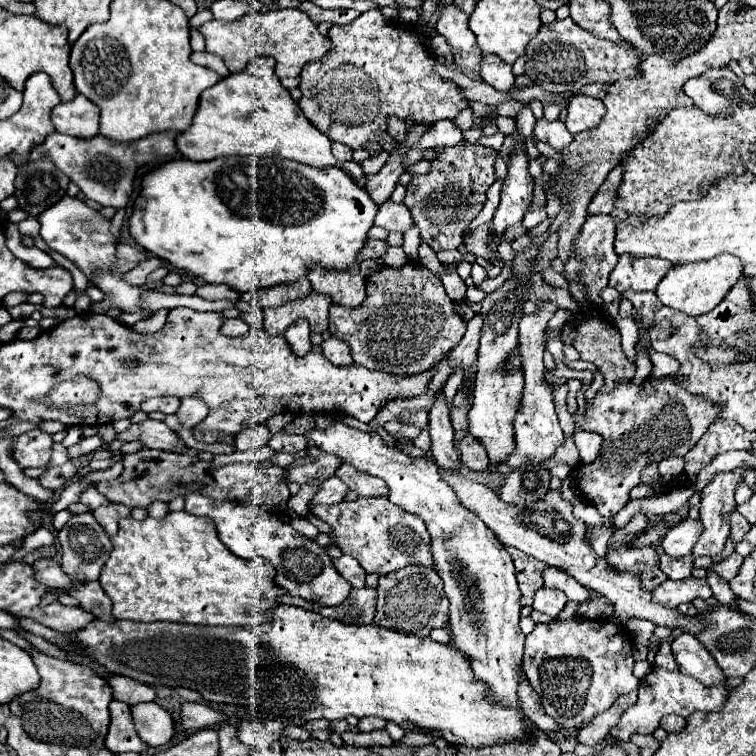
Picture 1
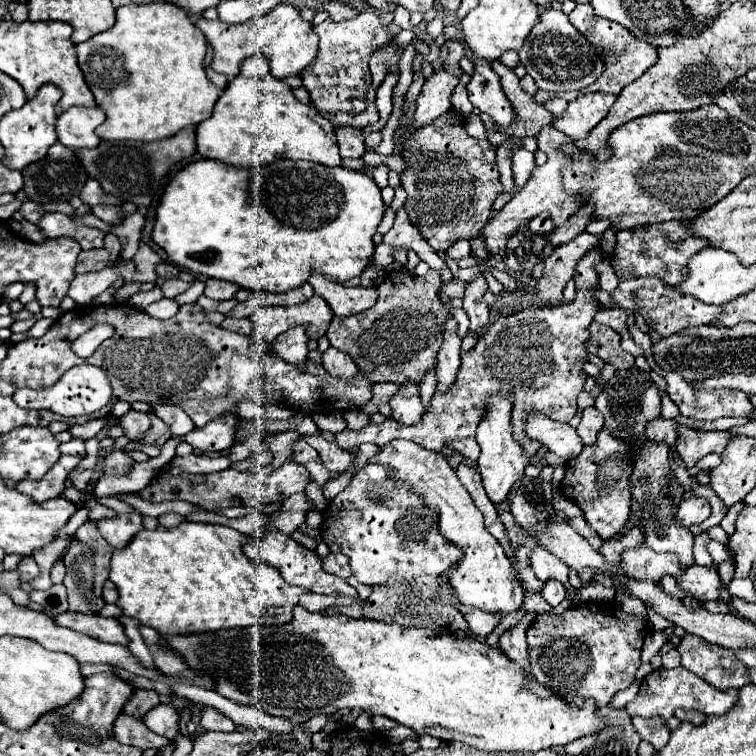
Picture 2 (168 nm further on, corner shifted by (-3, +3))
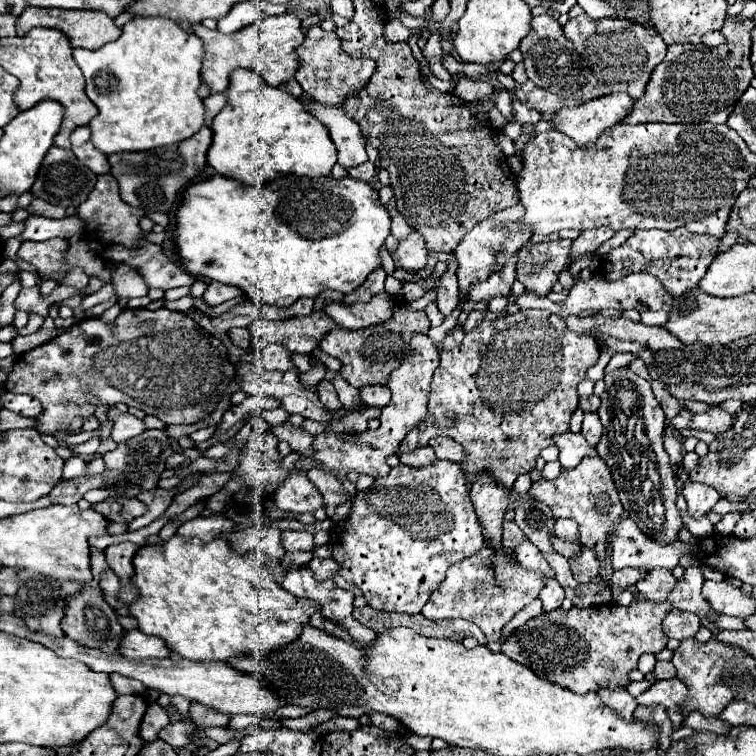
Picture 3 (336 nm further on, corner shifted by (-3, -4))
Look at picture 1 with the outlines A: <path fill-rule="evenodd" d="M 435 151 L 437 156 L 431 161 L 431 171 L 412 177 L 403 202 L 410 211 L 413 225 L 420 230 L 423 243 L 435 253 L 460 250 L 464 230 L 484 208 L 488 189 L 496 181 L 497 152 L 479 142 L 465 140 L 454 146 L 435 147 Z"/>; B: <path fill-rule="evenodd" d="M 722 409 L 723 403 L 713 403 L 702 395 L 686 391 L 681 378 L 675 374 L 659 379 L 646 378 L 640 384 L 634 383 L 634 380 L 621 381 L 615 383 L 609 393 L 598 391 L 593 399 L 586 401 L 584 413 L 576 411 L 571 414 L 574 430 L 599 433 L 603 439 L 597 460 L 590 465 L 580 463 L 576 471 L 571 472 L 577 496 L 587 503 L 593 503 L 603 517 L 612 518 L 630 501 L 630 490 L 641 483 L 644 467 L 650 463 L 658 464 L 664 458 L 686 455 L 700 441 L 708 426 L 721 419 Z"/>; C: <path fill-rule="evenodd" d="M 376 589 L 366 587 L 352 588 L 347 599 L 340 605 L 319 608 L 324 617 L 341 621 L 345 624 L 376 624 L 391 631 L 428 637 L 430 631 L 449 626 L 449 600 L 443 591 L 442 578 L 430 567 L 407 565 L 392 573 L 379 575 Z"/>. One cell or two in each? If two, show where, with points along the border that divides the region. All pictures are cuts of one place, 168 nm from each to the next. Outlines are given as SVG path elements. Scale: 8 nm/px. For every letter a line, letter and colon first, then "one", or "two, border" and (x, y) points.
A: one
B: one
C: two, border (377, 588), (373, 617), (374, 623)

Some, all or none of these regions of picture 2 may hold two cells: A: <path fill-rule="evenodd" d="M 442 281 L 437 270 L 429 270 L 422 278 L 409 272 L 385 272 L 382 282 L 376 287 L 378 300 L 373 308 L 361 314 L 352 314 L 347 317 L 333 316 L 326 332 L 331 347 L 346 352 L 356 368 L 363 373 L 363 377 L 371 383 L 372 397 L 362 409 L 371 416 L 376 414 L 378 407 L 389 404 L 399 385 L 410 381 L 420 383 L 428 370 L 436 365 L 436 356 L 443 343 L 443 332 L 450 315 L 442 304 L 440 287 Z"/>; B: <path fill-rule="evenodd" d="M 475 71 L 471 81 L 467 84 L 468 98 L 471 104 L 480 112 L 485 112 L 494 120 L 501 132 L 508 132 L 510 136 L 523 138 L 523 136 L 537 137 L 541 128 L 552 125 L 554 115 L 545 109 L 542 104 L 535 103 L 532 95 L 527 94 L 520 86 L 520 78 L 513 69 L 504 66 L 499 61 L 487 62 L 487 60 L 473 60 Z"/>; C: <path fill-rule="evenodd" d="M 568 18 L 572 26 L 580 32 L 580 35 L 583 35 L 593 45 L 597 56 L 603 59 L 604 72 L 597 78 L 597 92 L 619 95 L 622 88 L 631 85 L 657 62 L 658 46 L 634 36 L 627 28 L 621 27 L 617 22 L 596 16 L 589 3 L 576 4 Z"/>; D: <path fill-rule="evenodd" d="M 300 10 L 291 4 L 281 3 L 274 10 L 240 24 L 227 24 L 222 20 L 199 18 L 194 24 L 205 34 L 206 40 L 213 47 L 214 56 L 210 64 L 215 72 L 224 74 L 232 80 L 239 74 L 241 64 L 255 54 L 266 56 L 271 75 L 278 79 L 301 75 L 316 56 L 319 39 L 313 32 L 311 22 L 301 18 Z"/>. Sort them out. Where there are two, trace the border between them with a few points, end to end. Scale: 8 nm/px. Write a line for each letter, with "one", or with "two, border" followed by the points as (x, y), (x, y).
A: two, border (371, 383), (390, 381), (398, 385)
B: two, border (492, 63), (491, 68), (499, 76), (502, 91), (514, 111), (513, 121), (507, 131)
C: one
D: one

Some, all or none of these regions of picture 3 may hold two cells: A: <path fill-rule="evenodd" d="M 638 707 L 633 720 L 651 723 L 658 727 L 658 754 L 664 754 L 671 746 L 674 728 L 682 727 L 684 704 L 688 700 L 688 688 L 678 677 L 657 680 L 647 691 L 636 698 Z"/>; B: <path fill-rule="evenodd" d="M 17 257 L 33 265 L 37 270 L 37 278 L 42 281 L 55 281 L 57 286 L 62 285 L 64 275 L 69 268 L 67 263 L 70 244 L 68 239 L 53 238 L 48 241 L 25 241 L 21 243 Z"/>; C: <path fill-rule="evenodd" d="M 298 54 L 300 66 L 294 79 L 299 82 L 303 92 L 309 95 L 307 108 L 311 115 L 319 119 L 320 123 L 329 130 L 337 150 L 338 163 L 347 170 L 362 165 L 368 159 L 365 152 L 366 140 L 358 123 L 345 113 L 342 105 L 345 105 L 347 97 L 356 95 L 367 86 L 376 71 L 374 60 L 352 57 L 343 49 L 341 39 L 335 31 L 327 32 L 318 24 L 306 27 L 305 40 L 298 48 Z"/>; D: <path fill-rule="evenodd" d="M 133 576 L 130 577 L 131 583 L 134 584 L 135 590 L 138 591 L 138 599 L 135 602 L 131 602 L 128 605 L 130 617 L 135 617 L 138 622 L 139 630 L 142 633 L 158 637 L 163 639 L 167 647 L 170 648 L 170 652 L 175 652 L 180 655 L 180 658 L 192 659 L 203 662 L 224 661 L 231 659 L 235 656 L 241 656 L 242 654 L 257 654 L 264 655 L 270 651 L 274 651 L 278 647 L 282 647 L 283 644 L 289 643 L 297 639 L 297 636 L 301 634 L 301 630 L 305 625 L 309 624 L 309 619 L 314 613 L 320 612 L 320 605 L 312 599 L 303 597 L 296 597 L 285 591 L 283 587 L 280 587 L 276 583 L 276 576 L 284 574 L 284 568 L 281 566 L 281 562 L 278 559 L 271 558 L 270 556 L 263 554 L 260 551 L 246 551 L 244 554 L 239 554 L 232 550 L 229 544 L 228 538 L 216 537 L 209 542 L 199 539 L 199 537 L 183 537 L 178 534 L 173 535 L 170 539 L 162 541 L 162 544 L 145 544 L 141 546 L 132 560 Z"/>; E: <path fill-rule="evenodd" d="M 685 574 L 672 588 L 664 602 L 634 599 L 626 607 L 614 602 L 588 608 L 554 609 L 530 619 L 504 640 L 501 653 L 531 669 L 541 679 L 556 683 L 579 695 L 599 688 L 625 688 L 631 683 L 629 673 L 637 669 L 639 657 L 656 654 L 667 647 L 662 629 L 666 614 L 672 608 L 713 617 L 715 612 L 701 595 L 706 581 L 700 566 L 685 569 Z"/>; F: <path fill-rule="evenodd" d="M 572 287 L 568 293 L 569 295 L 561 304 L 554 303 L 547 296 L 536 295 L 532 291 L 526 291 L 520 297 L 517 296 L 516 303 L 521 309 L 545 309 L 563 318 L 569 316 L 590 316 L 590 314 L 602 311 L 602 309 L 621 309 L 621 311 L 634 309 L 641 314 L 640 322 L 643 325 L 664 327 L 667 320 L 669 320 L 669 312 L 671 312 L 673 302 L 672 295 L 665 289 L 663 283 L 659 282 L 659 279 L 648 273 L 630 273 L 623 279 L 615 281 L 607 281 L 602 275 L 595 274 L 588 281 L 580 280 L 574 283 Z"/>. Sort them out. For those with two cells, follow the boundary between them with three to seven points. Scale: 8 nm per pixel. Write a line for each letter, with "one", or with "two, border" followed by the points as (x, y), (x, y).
A: two, border (638, 706), (661, 706), (674, 727)
B: one
C: two, border (309, 100), (313, 99), (321, 104), (341, 108)
D: one
E: one
F: one

